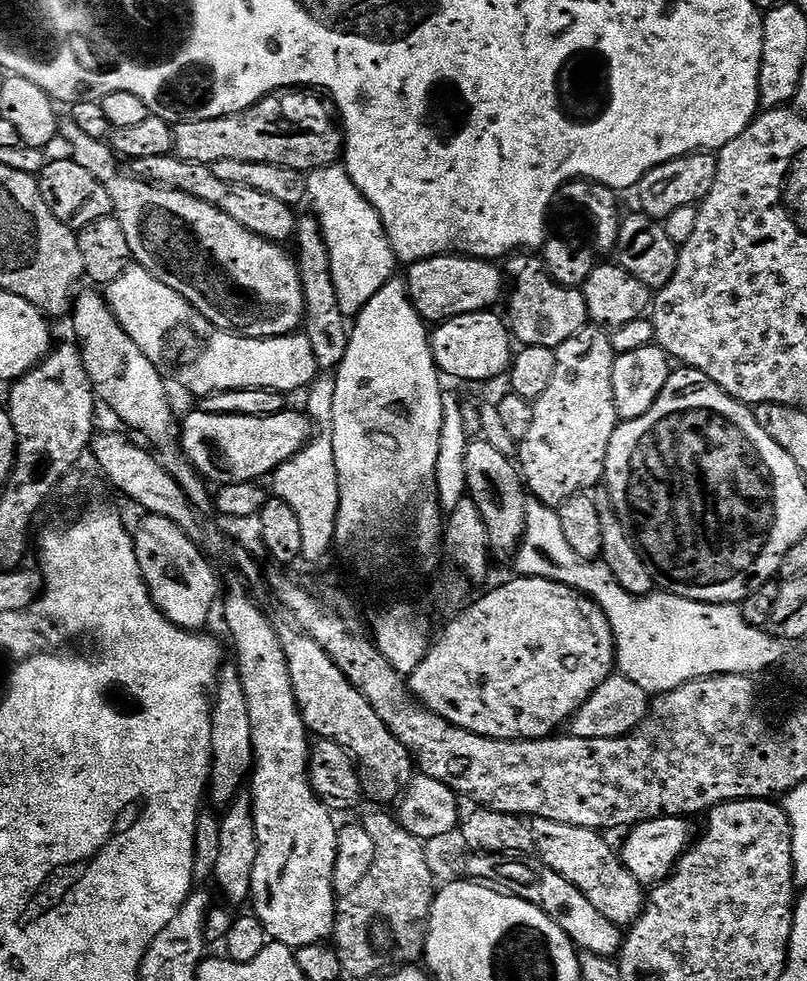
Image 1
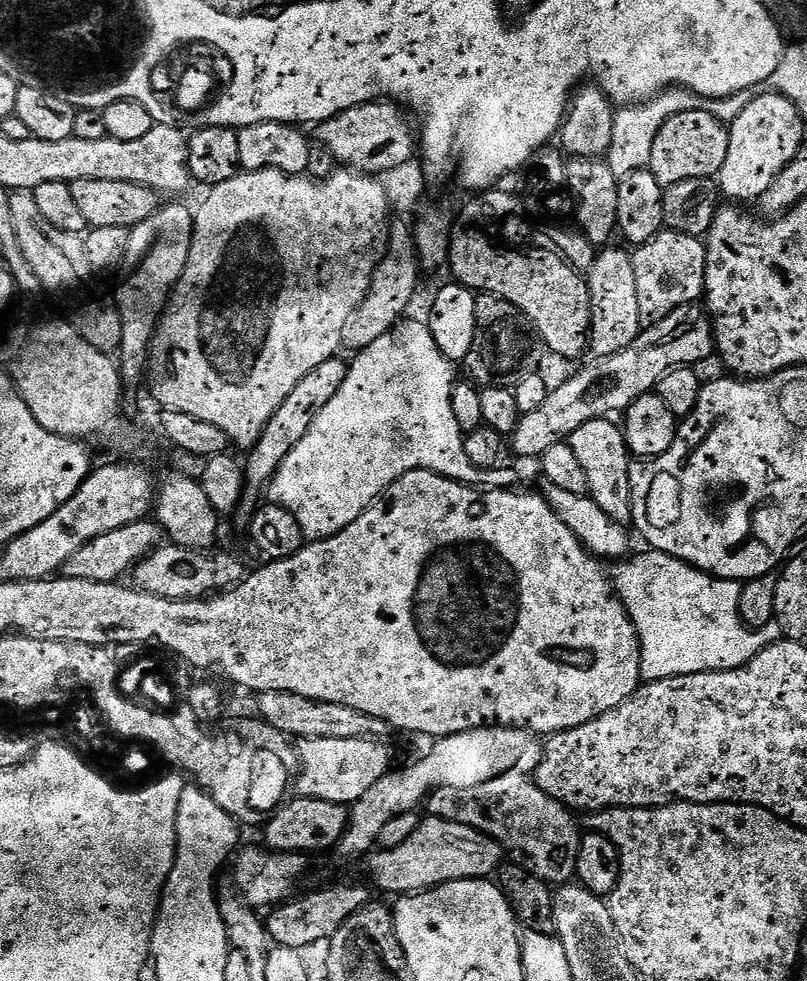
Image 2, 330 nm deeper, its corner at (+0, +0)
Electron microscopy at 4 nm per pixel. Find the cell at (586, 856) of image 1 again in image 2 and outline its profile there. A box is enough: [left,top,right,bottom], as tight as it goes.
[426,770,582,885]

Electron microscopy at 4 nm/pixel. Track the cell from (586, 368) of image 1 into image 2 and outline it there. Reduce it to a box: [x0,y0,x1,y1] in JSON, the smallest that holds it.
[586,246,642,357]

